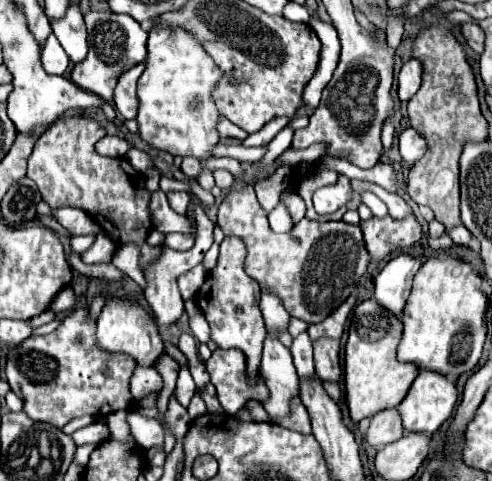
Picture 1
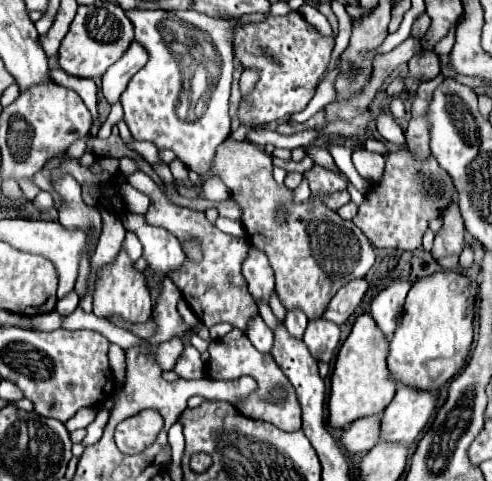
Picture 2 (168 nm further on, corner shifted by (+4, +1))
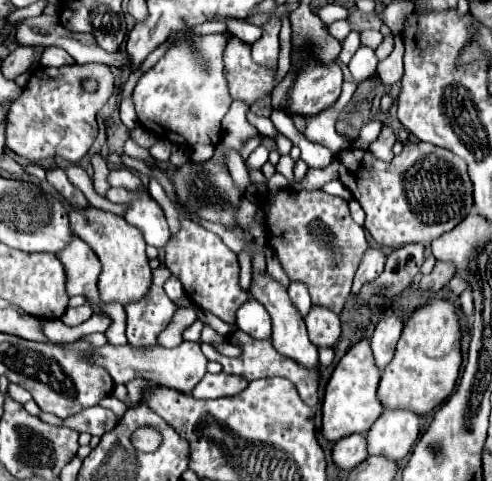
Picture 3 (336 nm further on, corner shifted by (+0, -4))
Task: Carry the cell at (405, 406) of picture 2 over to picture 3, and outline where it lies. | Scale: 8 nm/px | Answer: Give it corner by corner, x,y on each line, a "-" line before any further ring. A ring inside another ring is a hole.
387,409
381,413
381,417
373,423
373,427
367,431
367,451
369,455
385,455
393,461
401,461
411,447
419,439
419,427
421,427
421,415
409,411
409,409

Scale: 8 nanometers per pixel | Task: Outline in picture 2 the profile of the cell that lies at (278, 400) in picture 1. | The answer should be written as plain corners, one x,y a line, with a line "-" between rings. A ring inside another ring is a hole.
251,316
251,324
247,324
247,338
251,340
251,344
261,350
261,352
271,352
273,346
273,332
271,328
263,322
263,318

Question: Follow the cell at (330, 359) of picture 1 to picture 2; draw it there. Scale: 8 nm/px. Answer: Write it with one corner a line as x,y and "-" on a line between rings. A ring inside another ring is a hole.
323,318
309,320
303,340
309,346
315,360
329,362
339,344
339,326
331,324
331,320
323,320

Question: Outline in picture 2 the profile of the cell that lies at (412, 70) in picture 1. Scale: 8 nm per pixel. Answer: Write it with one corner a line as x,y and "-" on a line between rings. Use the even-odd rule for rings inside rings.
419,52
409,60
409,76
415,82
425,82
425,80
433,80
435,76
439,76
439,58
435,52

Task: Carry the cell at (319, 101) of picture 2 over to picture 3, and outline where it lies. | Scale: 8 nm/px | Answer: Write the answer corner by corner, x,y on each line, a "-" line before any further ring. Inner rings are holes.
339,20
328,26
330,34
335,37
339,42
342,42
343,39
351,32
350,25
346,20

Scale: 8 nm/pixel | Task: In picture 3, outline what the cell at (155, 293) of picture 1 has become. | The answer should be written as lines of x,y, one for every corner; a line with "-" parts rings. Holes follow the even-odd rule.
111,187
107,191
107,199
113,203
129,205
129,209
125,213
125,221
143,233
143,239
147,245
155,245
157,249
163,249
169,243
171,231
165,221
163,209
157,205
155,199
149,197
147,189
129,193
127,189

